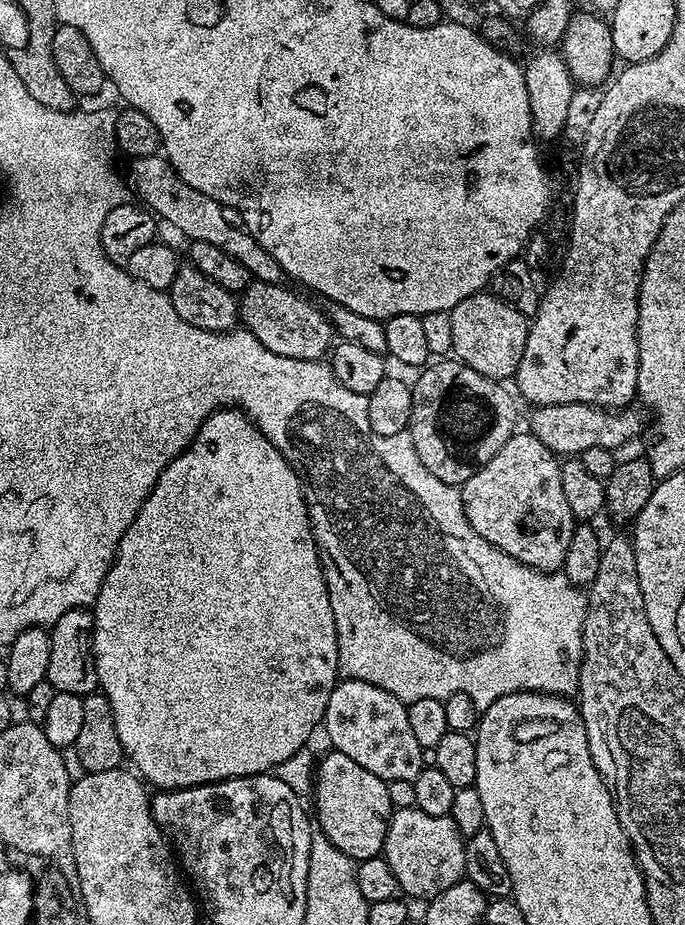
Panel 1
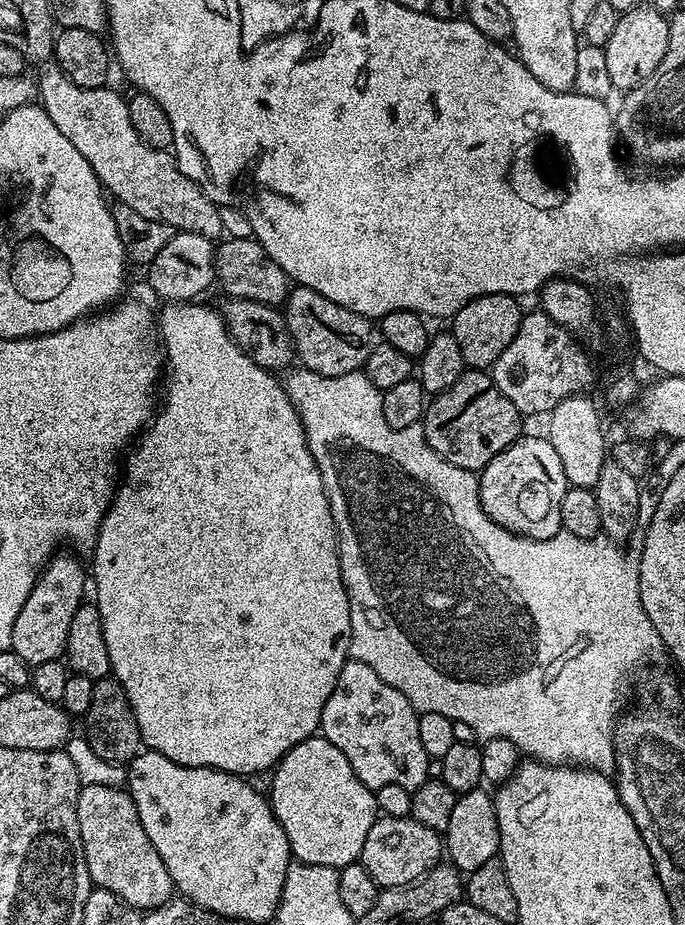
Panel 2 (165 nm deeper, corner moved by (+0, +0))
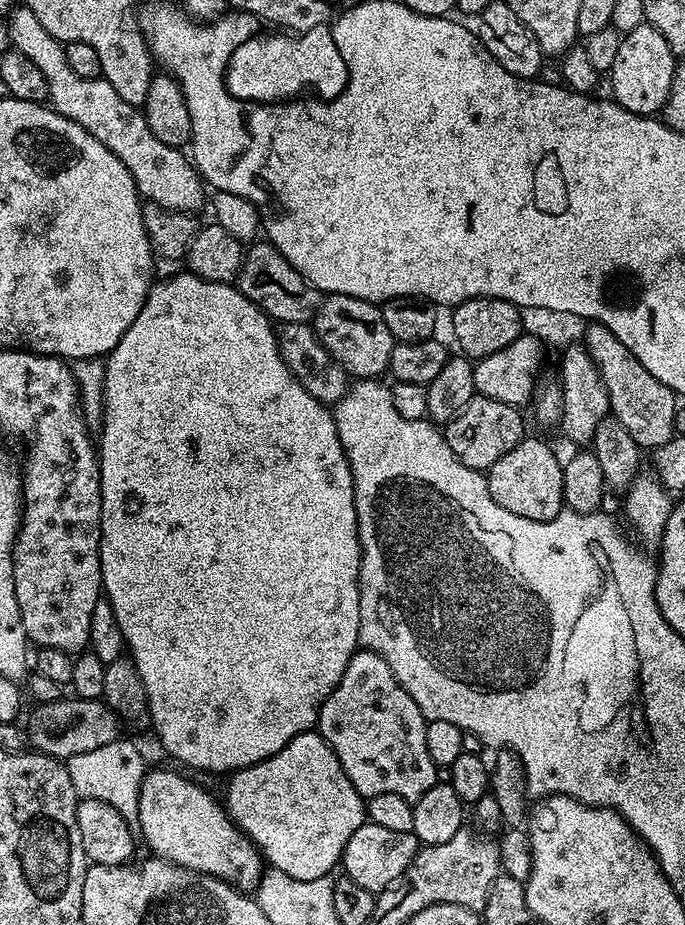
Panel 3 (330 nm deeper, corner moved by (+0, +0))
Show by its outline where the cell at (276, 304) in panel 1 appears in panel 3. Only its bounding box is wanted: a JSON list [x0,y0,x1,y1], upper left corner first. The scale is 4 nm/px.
[314,295,394,380]

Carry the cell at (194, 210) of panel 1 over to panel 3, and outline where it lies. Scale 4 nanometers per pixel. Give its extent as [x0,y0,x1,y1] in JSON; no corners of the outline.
[6,6,206,213]

